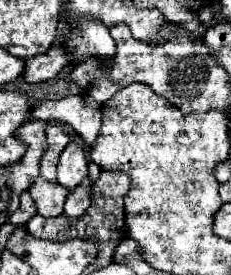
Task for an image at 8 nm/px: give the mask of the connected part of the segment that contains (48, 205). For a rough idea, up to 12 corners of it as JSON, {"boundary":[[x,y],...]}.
{"boundary":[[39,177],[27,191],[39,215],[59,217],[69,191]]}

